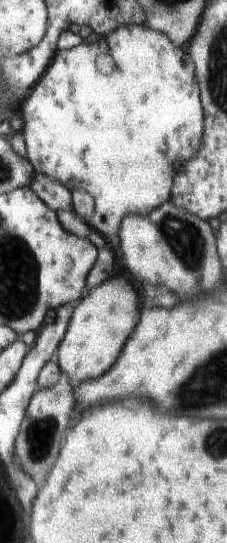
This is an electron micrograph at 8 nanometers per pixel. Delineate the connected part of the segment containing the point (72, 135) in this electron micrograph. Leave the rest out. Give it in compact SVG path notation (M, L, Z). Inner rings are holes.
M153 23L143 26L123 26L113 31L100 44L93 44L93 41L81 42L73 49L61 50L57 53L48 67L48 71L40 77L39 82L31 89L31 95L25 101L24 119L24 140L27 149L27 159L32 165L35 173L43 174L64 185L69 191L85 190L94 197L96 205L95 214L91 226L100 232L103 237L108 235L119 235L123 226L124 217L129 214L138 216L149 215L160 205L169 202L169 191L173 185L175 177L175 165L186 163L192 160L199 151L204 134L204 111L200 100L200 87L197 83L195 62L189 57L185 47L179 47L172 42L168 34L154 28ZM101 53L110 53L115 58L116 68L112 73L105 73L101 69Z

